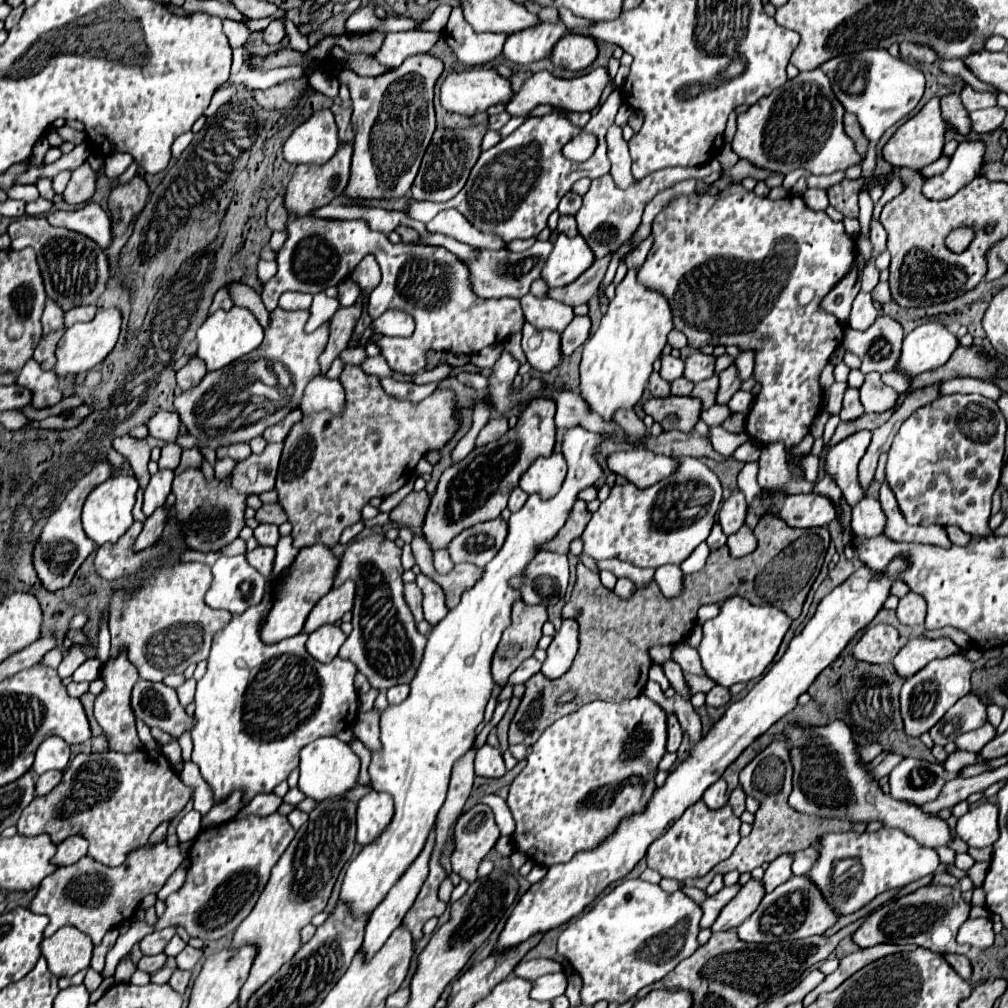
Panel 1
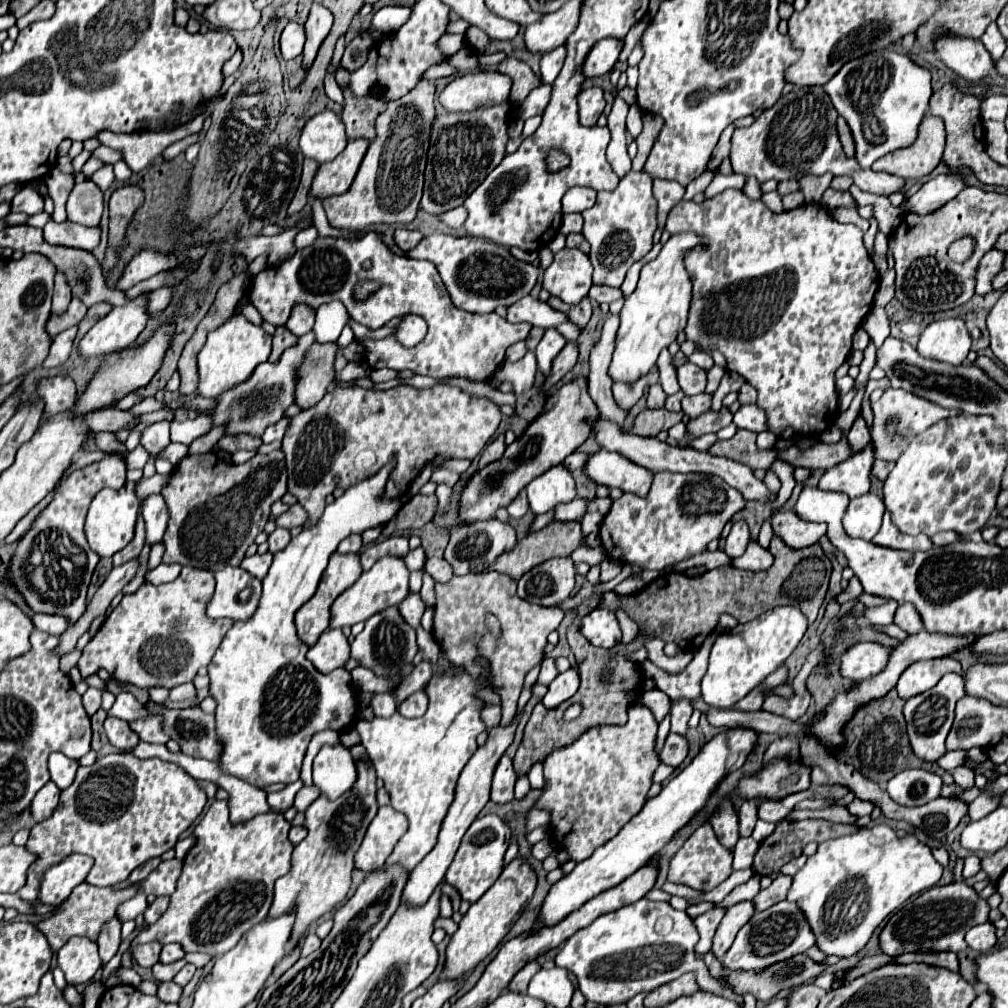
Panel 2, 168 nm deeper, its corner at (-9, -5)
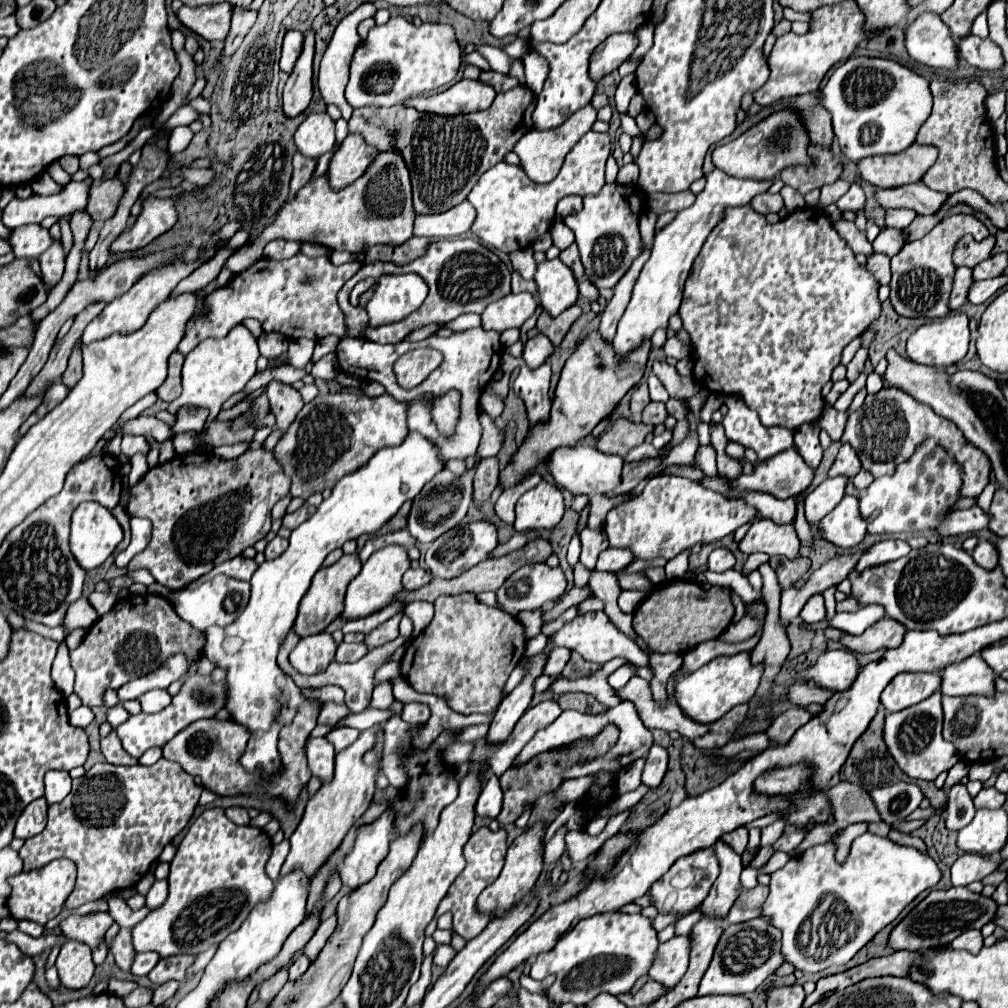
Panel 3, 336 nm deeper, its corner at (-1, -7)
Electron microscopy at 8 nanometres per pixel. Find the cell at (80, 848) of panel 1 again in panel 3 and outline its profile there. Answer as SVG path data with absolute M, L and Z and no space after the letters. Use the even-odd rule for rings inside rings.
M52 860L50 864L46 864L42 868L12 876L10 878L12 892L10 892L8 900L6 900L10 916L16 922L32 920L32 922L36 922L40 926L44 926L52 918L56 918L62 912L66 898L74 890L74 872L76 872L76 866L70 860Z

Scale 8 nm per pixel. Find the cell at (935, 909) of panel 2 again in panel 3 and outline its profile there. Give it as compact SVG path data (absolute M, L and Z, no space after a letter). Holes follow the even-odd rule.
M950 888L950 890L932 890L890 934L890 948L894 950L914 950L918 952L938 946L948 946L962 932L984 924L994 922L998 916L998 904L992 898L974 894L968 888Z

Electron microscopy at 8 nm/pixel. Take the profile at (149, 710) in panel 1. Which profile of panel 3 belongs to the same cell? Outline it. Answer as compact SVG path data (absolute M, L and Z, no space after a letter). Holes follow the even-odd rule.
M302 702L298 706L298 712L292 720L292 724L282 726L280 738L278 738L278 752L282 760L282 768L278 772L266 776L266 772L246 772L238 760L242 752L246 750L246 744L250 740L250 732L236 724L234 720L198 720L184 728L180 734L176 734L164 748L162 756L166 760L178 762L188 774L198 776L202 780L202 786L216 796L238 796L238 794L248 794L256 798L282 798L288 808L294 808L300 790L308 784L312 778L310 768L306 764L306 754L304 754L304 744L310 736L310 732L316 726L320 708L312 702Z

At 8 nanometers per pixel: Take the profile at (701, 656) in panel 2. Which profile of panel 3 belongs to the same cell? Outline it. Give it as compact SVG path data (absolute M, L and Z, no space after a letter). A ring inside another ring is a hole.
M745 614L736 624L731 623L728 630L725 630L719 639L728 643L743 642L751 638L763 624L764 620L759 621L750 614Z

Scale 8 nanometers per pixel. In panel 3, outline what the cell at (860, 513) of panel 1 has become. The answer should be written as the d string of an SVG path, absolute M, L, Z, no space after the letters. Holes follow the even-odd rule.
M844 496L842 502L818 522L818 528L822 540L838 548L858 546L866 536L866 520L860 516L858 498Z

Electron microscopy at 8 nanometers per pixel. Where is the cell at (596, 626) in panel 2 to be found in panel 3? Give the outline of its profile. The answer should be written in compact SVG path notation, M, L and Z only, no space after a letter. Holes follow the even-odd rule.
M590 612L590 614L576 616L572 622L564 624L562 630L554 632L550 636L550 640L552 640L552 646L564 646L568 650L574 650L574 652L582 654L584 660L594 662L594 664L606 664L608 660L622 656L634 666L648 666L646 654L634 644L634 640L628 640L626 634L618 632L618 628L612 624L612 620L604 612Z

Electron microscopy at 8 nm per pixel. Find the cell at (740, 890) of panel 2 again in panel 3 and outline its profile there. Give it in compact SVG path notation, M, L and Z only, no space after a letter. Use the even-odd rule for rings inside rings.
M694 910L690 916L684 916L682 920L678 920L678 924L674 924L674 928L676 928L674 936L686 936L686 934L690 934L690 928L692 928L692 924L698 922L698 918L702 918L702 914L698 910Z

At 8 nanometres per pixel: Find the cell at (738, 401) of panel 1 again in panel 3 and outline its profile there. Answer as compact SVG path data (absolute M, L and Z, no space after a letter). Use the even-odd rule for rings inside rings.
M726 396L724 404L728 406L728 414L722 420L726 436L744 448L752 448L760 462L794 446L788 428L762 426L758 414L746 408L742 398Z

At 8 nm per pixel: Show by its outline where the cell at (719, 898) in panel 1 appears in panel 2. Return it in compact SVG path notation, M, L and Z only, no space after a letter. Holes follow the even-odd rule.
M716 906L716 908L708 910L706 914L702 914L702 916L698 916L698 918L694 920L694 924L696 924L698 932L700 932L700 942L696 944L696 954L698 954L698 956L704 956L704 954L710 950L714 932L716 932L718 922L722 920L724 914L726 914L726 908Z

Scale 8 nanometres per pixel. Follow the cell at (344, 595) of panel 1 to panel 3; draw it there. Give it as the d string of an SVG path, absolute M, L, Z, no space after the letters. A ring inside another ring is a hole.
M386 546L376 550L362 566L360 574L350 582L348 590L346 590L346 602L344 602L344 612L342 618L344 620L354 620L354 618L364 618L370 616L374 612L378 612L380 608L384 608L386 602L390 602L394 598L394 592L402 590L402 576L404 572L410 568L410 558L406 548L402 546Z

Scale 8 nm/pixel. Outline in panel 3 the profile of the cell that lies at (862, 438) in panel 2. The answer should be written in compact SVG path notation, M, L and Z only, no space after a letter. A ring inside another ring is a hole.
M842 444L840 452L838 452L838 458L836 462L832 464L828 476L834 478L834 476L846 476L846 478L854 478L858 472L860 472L860 460L856 456L854 450L850 450L848 444Z

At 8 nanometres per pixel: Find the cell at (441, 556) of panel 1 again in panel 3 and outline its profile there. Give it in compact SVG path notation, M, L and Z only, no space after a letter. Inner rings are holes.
M410 568L406 570L406 574L402 576L402 588L404 590L416 590L416 588L422 588L424 584L430 582L430 572L422 570L422 568Z

